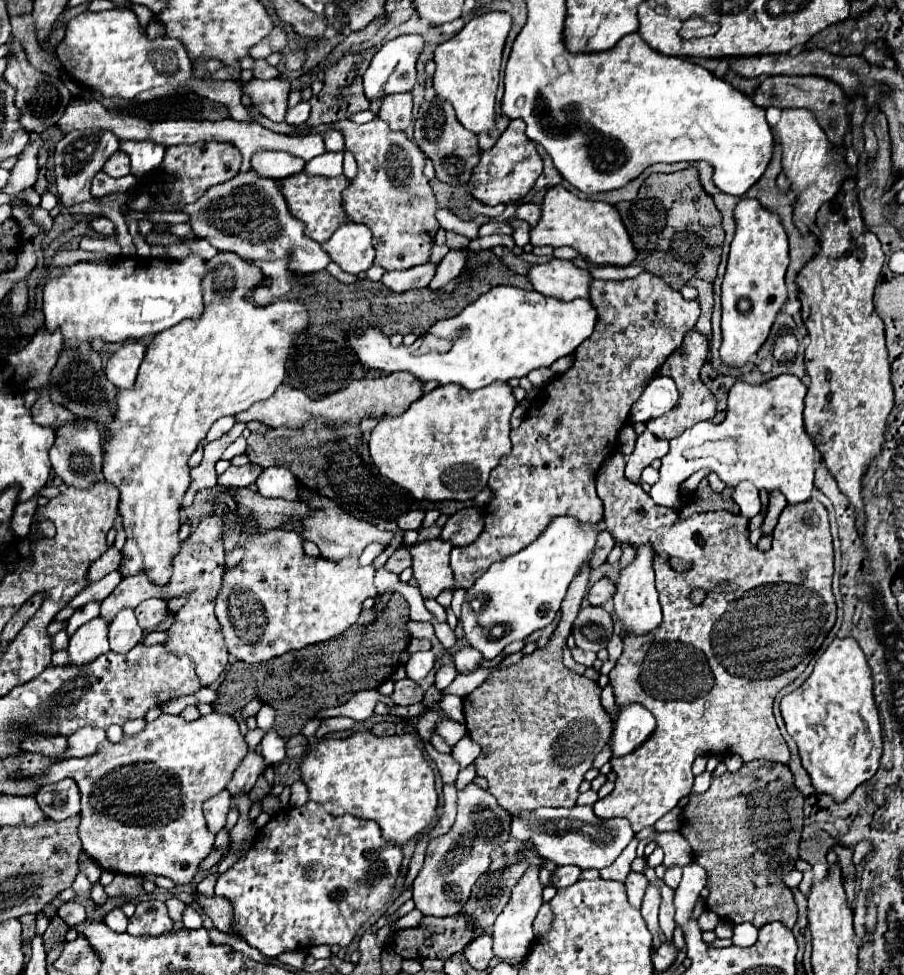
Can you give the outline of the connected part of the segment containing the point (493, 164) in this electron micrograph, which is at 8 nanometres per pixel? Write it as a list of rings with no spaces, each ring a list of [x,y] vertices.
[[[512,119],[496,145],[490,151],[482,151],[480,163],[474,167],[470,177],[470,193],[474,199],[484,205],[516,203],[532,189],[538,175],[542,173],[542,159],[536,151],[534,141],[530,141],[524,131],[526,123],[522,119]]]

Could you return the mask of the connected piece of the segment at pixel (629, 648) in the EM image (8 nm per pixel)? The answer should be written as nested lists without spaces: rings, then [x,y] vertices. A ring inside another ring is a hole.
[[[616,451],[602,463],[596,475],[596,491],[604,503],[604,529],[620,545],[654,547],[656,589],[660,593],[664,619],[662,627],[654,633],[640,635],[638,639],[624,639],[624,651],[608,677],[620,707],[632,701],[642,703],[656,717],[656,729],[650,739],[630,755],[610,759],[612,771],[618,775],[616,787],[610,795],[594,803],[594,813],[602,819],[626,817],[638,833],[674,809],[682,797],[688,797],[694,783],[692,763],[700,755],[738,753],[742,763],[766,759],[788,765],[790,751],[774,721],[772,703],[776,693],[792,683],[820,649],[824,637],[834,627],[836,603],[830,587],[834,557],[828,515],[816,499],[786,505],[780,513],[770,551],[760,553],[748,543],[746,517],[714,511],[680,521],[674,509],[656,505],[638,483],[626,479],[624,467],[624,455]],[[670,559],[690,561],[690,567],[686,571],[676,571],[670,565]],[[696,589],[706,591],[706,599],[700,605],[694,605],[688,597]],[[746,591],[752,591],[752,599],[738,599]]]

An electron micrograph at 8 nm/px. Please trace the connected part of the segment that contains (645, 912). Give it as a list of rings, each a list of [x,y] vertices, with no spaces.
[[[650,885],[646,889],[646,895],[644,895],[644,901],[642,901],[642,909],[640,911],[642,911],[642,917],[644,917],[648,929],[650,929],[652,937],[654,937],[654,943],[652,943],[654,951],[666,941],[666,937],[664,937],[660,925],[658,925],[658,907],[660,907],[660,891],[658,891],[658,887]]]

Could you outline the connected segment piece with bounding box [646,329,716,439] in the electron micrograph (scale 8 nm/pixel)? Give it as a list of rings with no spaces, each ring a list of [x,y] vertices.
[[[688,331],[686,333],[686,339],[682,343],[682,347],[678,349],[678,353],[670,355],[670,359],[660,367],[658,375],[672,377],[678,385],[678,391],[680,391],[680,399],[678,403],[672,407],[672,411],[668,411],[666,415],[658,417],[658,419],[650,419],[646,423],[646,429],[652,431],[656,437],[660,439],[674,439],[678,435],[682,435],[684,429],[696,425],[698,421],[706,421],[706,419],[712,419],[714,413],[716,413],[716,399],[714,395],[702,385],[702,381],[698,379],[698,371],[700,367],[704,365],[704,361],[708,359],[708,339],[704,335],[698,335],[698,331]]]

